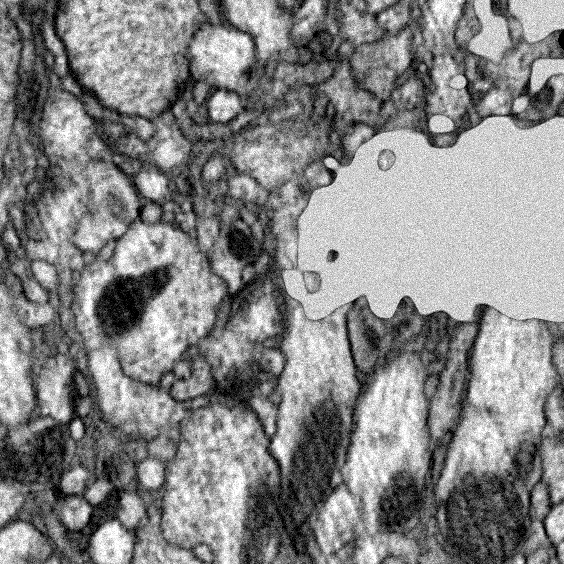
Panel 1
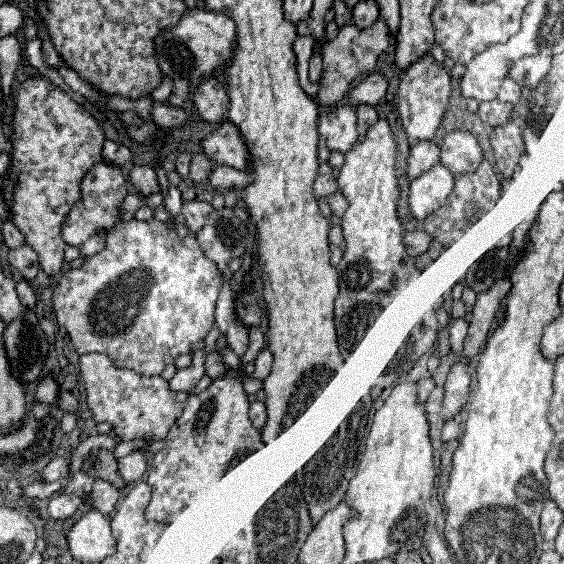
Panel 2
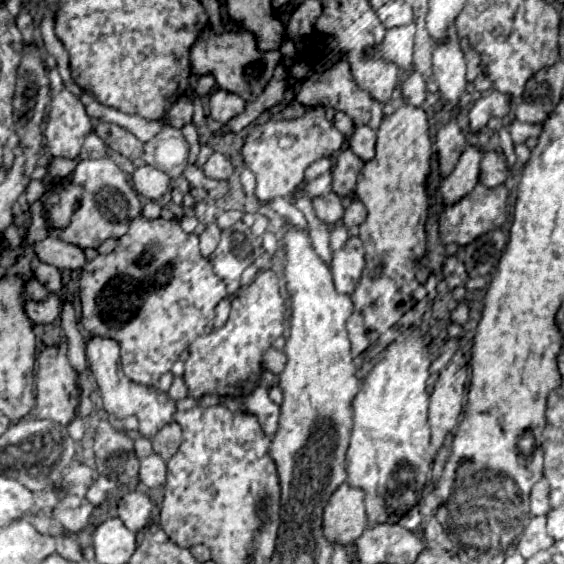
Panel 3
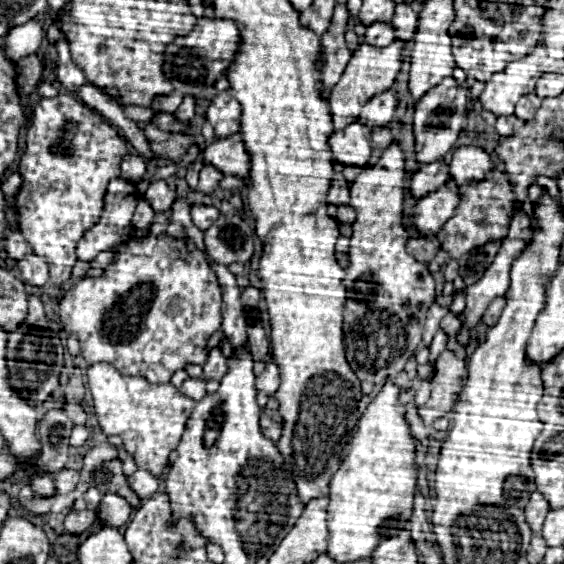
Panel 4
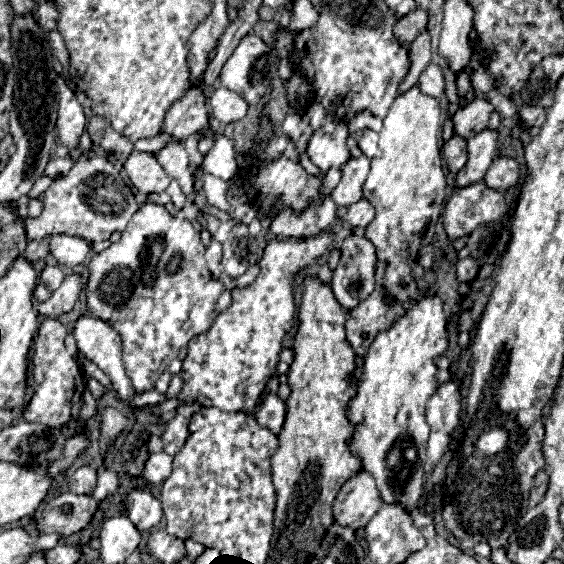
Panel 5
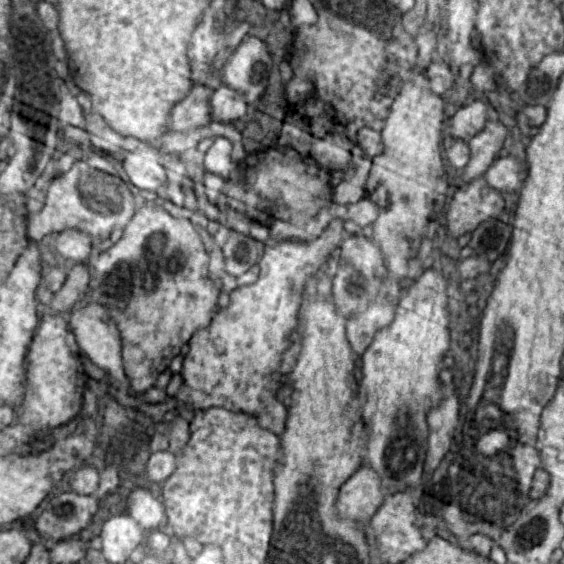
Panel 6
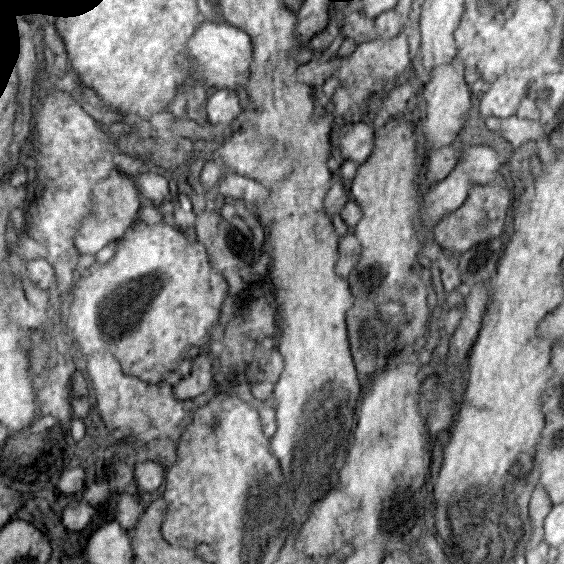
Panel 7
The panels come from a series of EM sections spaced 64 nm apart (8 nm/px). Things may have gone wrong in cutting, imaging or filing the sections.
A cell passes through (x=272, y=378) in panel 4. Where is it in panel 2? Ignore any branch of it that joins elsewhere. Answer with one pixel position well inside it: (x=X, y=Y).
(x=264, y=363)

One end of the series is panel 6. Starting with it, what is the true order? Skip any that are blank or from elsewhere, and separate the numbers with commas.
6, 5, 3, 1, 7, 2, 4

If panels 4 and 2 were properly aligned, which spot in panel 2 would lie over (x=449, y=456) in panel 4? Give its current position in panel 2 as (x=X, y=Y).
(x=460, y=466)

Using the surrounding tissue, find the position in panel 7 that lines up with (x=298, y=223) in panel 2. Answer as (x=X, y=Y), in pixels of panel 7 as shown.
(x=308, y=232)

